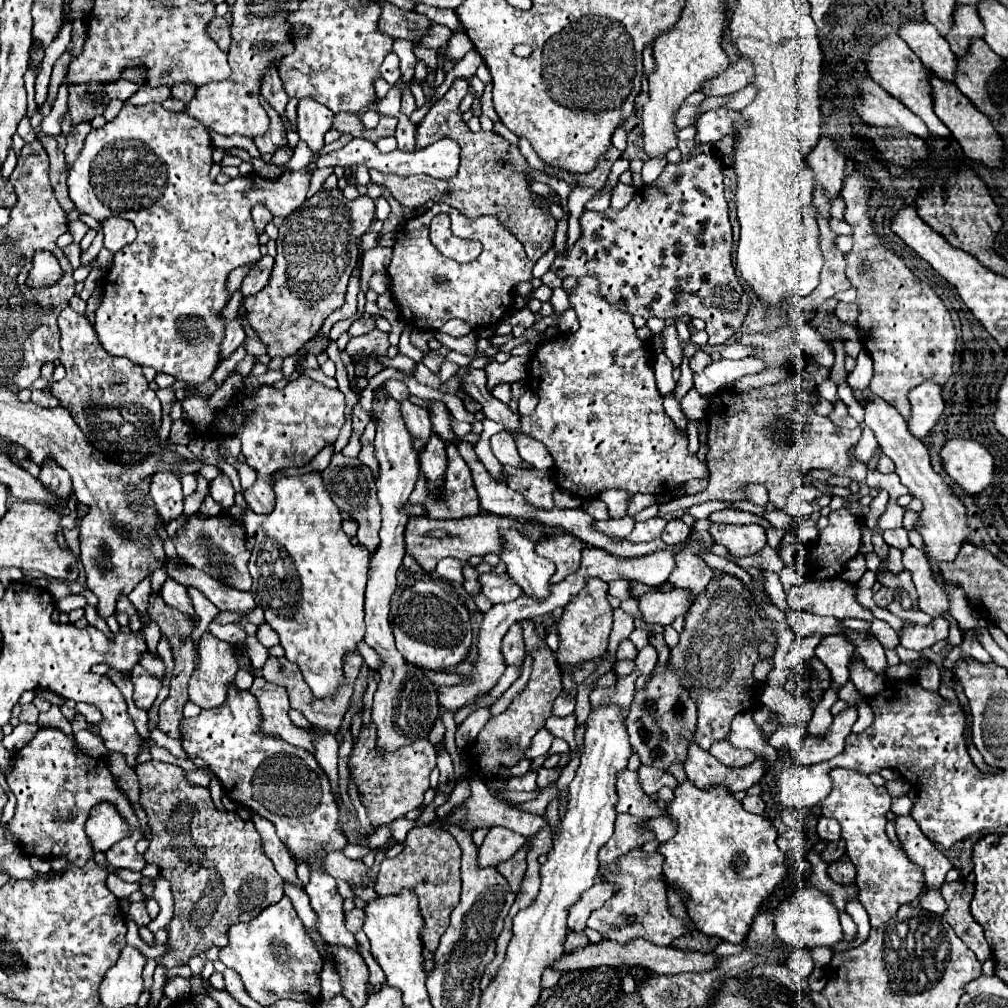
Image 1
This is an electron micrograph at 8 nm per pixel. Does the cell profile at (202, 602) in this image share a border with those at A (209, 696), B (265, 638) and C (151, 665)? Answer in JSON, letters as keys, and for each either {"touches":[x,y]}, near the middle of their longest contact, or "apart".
{"A":{"touches":[197,648]},"B":"apart","C":"apart"}

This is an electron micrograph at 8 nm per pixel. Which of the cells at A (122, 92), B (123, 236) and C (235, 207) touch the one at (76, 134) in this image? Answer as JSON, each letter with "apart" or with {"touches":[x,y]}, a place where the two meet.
{"A":"apart","B":"apart","C":{"touches":[81,148]}}

